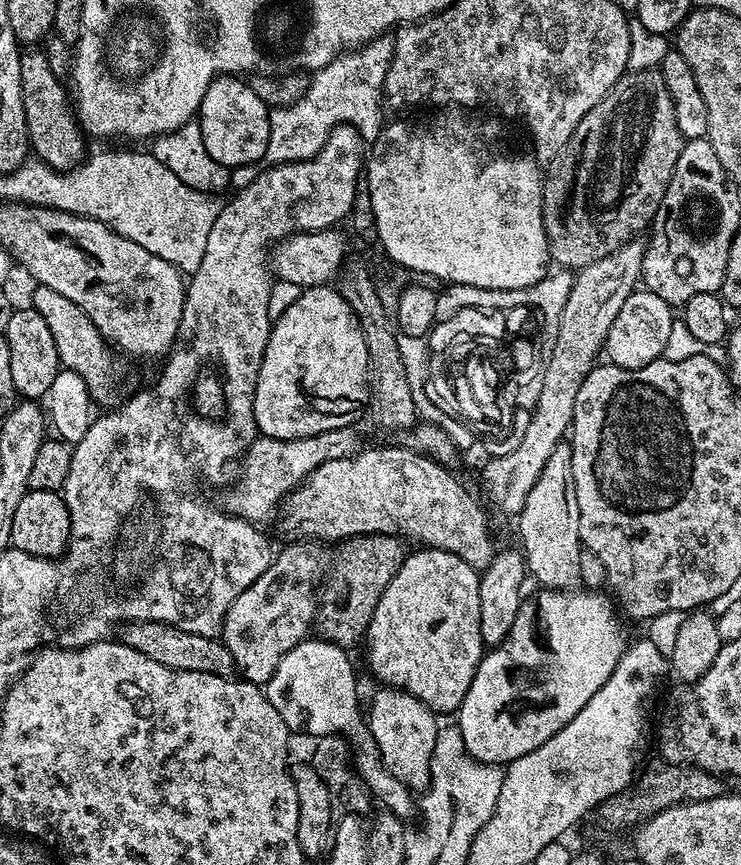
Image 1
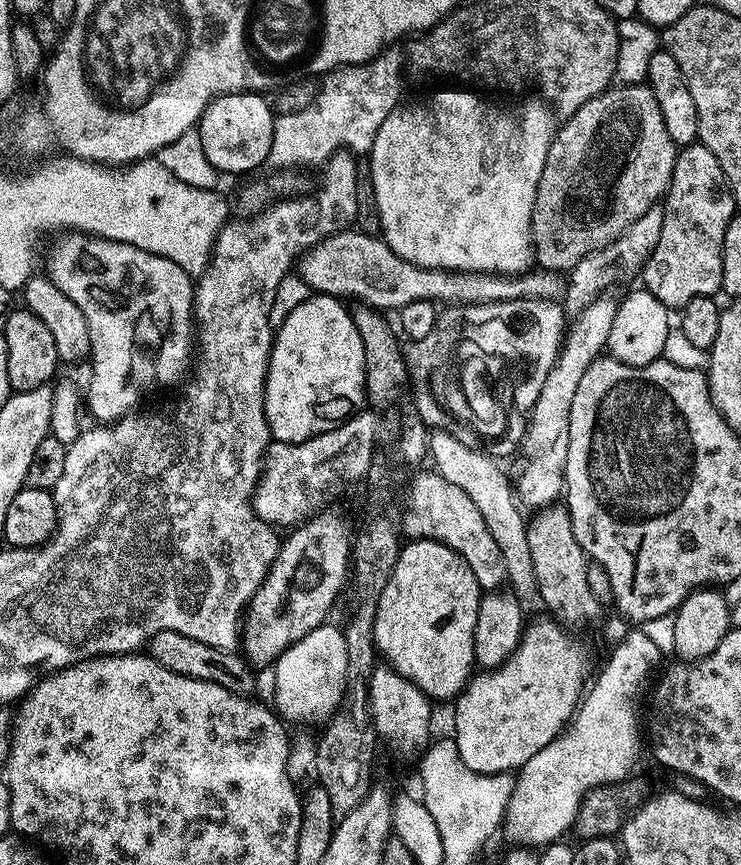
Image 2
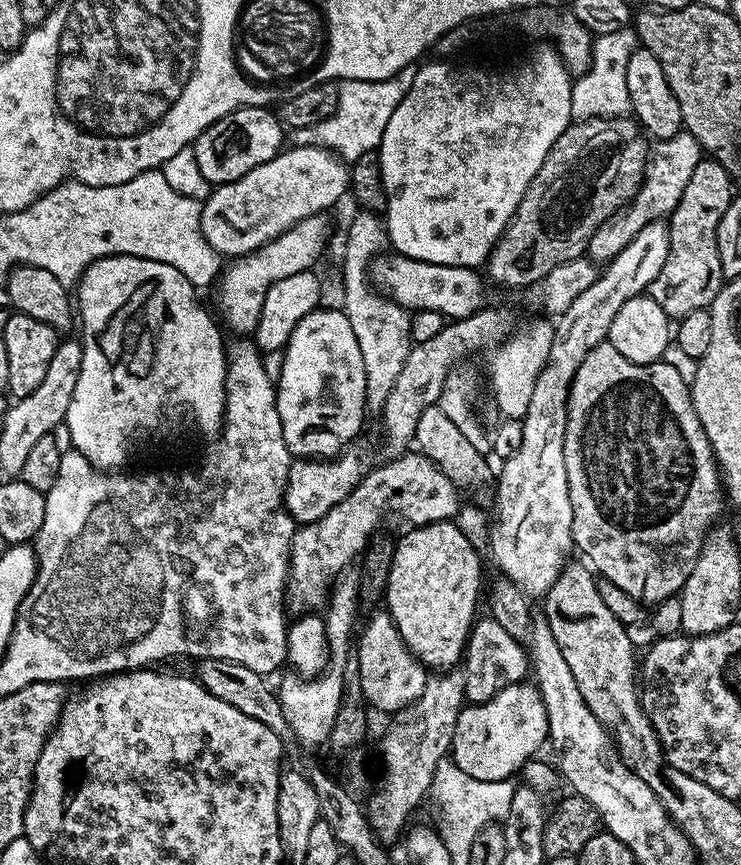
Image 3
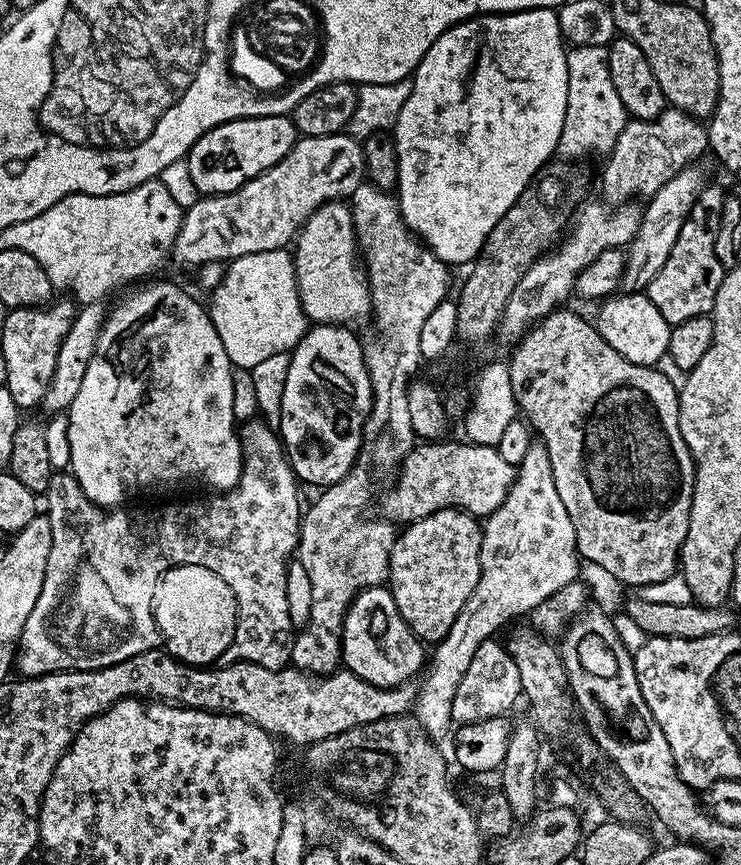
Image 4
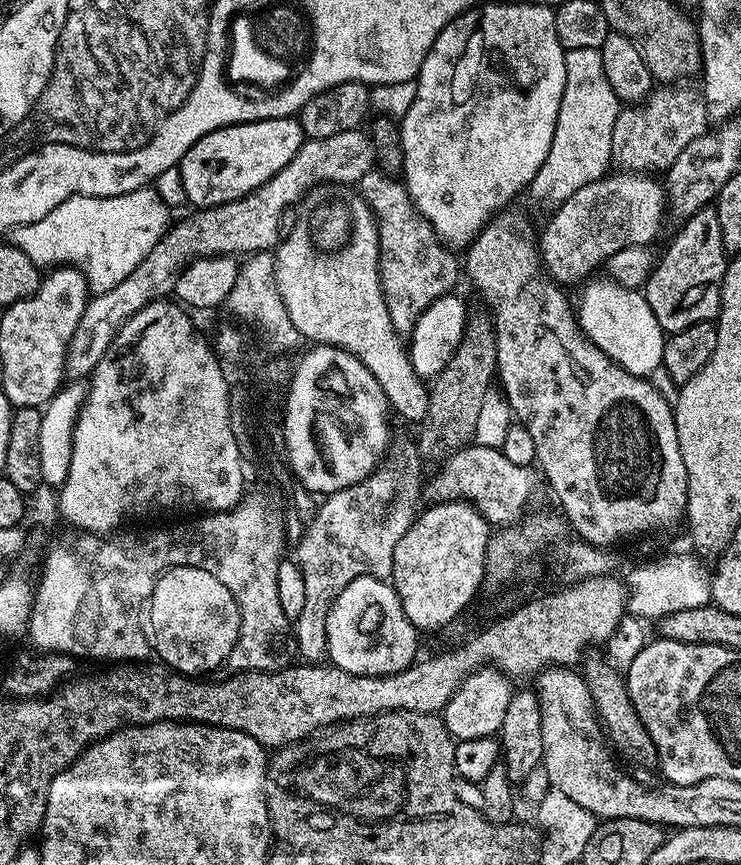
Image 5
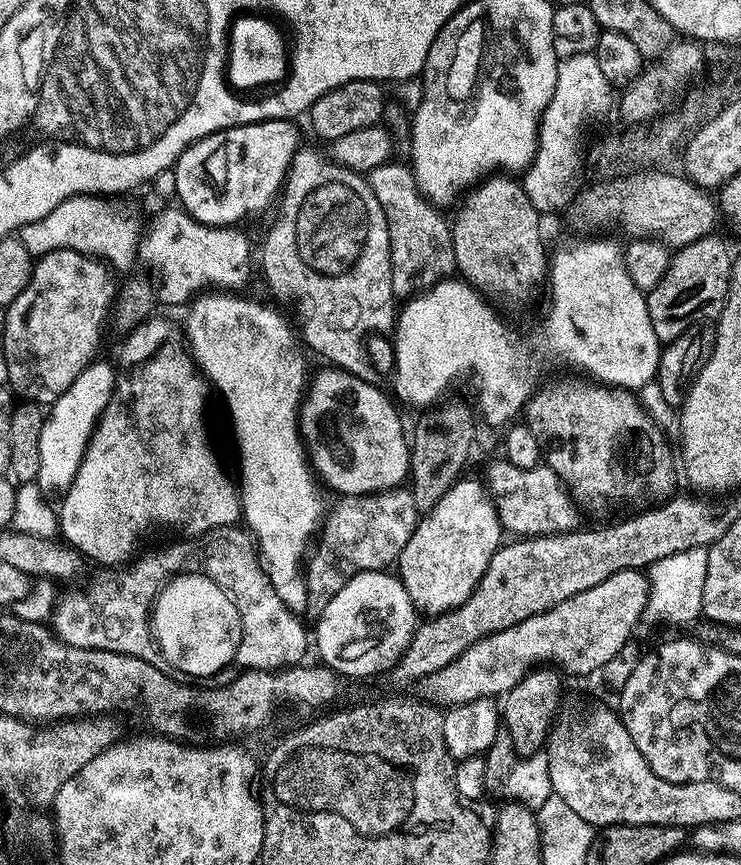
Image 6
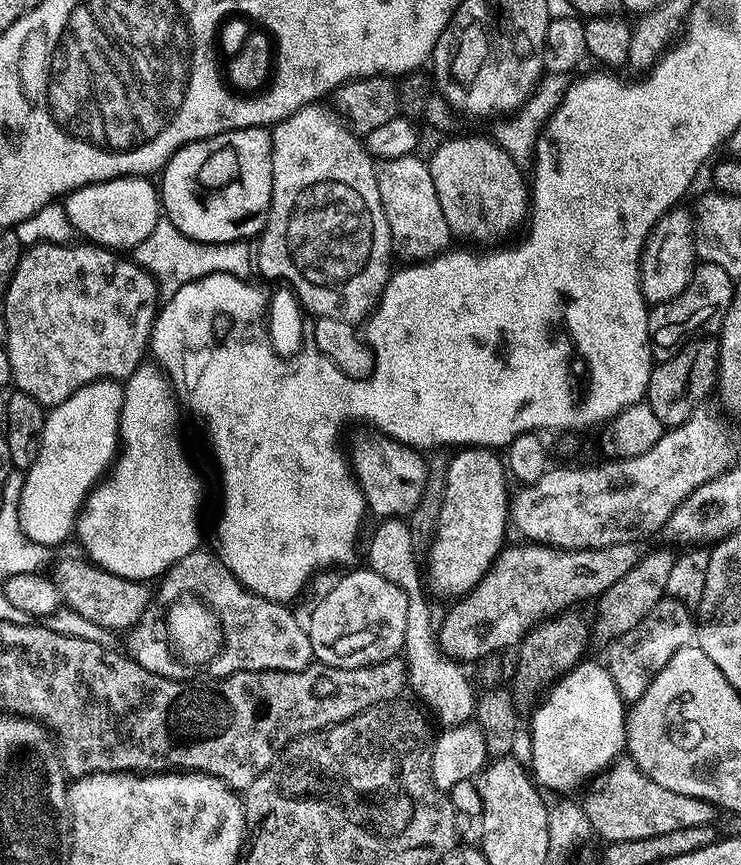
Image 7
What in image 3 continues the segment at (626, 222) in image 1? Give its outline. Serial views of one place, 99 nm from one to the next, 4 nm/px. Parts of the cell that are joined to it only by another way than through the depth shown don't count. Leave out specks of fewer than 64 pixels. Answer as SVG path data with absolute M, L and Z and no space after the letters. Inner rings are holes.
M627 115L576 120L567 125L554 146L548 148L546 162L540 164L538 174L534 174L530 186L524 189L522 202L518 202L518 210L512 215L506 231L500 233L500 241L488 256L487 279L491 283L493 280L508 288L524 290L529 284L537 284L542 278L546 278L546 274L550 274L554 266L581 259L588 251L588 243L594 230L608 223L617 212L631 204L644 180L649 155L649 137L635 119Z

